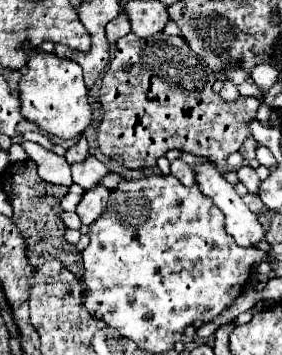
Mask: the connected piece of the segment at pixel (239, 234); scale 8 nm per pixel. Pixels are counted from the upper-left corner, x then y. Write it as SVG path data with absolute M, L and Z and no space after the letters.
M210 161L202 163L194 171L196 185L202 189L206 197L214 201L214 205L224 213L226 233L242 247L252 247L256 241L264 239L264 227L258 223L256 215L242 203L242 197L236 193L234 185L230 185L216 165Z

